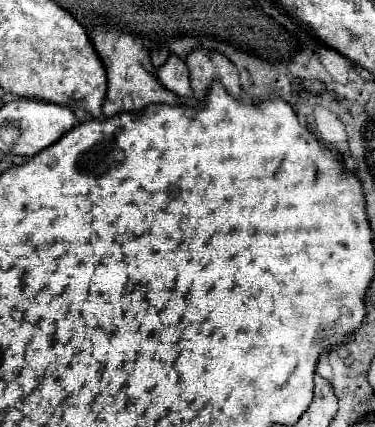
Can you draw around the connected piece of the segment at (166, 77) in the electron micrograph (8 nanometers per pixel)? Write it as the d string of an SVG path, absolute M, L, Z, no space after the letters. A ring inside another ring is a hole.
M171 55L167 63L157 69L157 77L163 83L163 87L173 91L177 97L189 99L193 95L191 85L189 85L189 69L185 61L179 59L177 55Z

